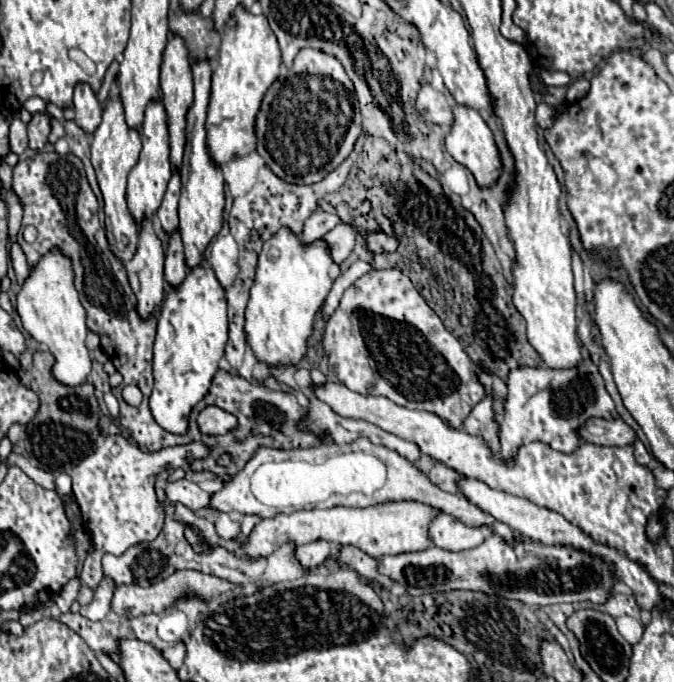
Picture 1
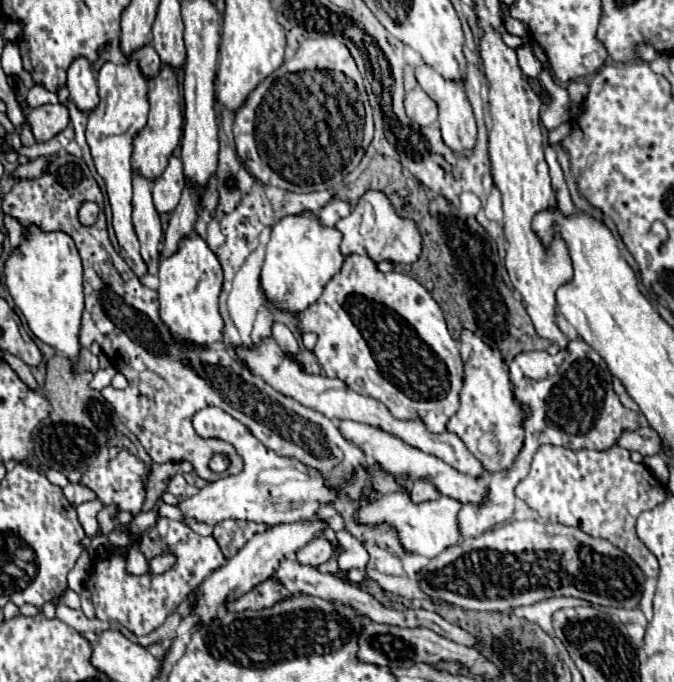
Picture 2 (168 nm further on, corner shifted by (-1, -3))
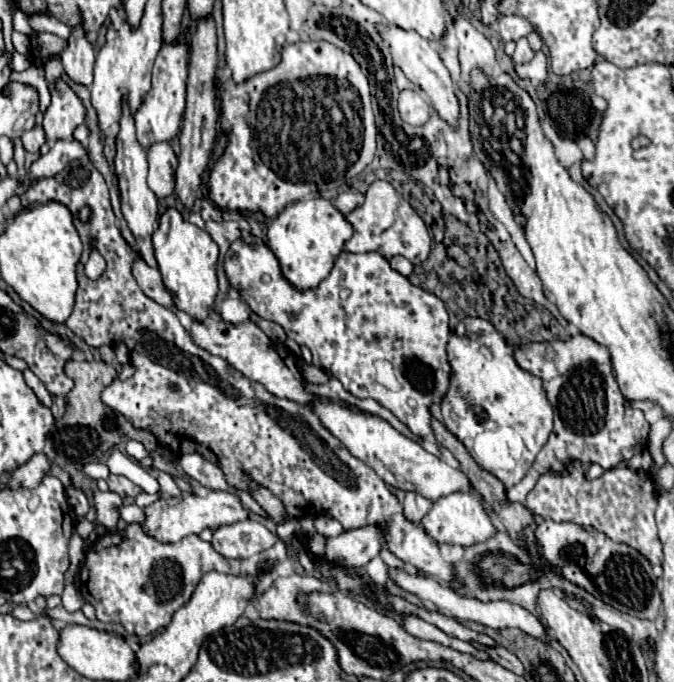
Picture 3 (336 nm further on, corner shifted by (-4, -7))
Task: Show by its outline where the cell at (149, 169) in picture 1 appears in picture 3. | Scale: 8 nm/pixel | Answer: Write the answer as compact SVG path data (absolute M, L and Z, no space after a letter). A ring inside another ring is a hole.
M181 36L169 44L163 42L155 66L153 66L153 84L145 94L139 110L135 112L135 128L139 144L151 146L153 142L169 142L179 134L183 110L185 110L185 84L187 84L187 66L189 66L189 46L181 42Z

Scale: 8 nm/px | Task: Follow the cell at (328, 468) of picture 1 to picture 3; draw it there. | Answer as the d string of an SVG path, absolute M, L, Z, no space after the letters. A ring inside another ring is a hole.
M211 490L205 496L199 494L183 494L181 498L163 496L157 502L145 506L143 512L145 512L145 520L141 522L141 528L145 530L145 534L155 536L155 540L159 542L179 542L189 534L201 534L203 528L217 530L221 526L247 520L249 514L235 494L221 492L221 490Z

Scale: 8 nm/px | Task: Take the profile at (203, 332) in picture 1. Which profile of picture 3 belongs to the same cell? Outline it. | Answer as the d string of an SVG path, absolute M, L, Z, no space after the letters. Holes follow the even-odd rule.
M167 208L159 218L159 228L153 232L153 246L163 282L175 294L175 306L193 320L207 318L217 296L215 264L219 248L215 240L199 226L187 222L177 208Z

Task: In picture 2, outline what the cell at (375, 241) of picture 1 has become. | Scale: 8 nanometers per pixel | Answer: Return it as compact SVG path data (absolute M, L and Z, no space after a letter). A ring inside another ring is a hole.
M366 192L356 208L336 222L336 230L342 234L340 250L344 256L348 254L366 254L374 262L378 260L390 260L390 262L416 262L420 256L420 232L414 226L414 222L400 218L394 208L390 206L390 200L382 192Z

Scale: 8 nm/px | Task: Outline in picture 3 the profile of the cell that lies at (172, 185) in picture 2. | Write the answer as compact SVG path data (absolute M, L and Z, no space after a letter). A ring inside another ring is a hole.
M155 142L147 148L147 160L149 160L149 178L147 184L155 192L157 198L165 198L173 194L175 182L173 174L177 168L177 156L171 150L169 142Z

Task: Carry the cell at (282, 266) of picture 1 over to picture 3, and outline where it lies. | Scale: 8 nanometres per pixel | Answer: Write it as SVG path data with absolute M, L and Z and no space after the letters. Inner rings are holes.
M327 198L299 200L287 206L267 230L267 244L277 254L285 278L297 286L297 290L309 290L329 276L337 254L343 244L353 236L353 226L347 222L345 214L333 206Z

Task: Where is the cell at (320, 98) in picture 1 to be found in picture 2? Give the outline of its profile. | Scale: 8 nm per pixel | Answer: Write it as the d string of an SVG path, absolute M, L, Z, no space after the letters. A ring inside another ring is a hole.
M336 38L304 40L296 54L274 74L270 74L258 86L258 90L250 94L242 110L238 110L232 128L238 156L264 184L270 182L272 186L288 192L314 192L332 188L358 166L366 152L364 124L368 110L370 104L362 76L346 46Z

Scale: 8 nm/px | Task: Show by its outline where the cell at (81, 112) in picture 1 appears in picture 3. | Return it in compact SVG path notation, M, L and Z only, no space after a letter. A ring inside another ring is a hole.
M83 24L71 26L71 36L67 38L67 48L61 52L61 64L71 80L85 86L93 84L93 62L95 48L83 30Z

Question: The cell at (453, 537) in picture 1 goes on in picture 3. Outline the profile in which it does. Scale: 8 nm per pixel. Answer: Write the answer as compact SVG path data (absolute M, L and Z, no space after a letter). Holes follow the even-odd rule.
M577 334L567 340L523 344L517 348L515 360L521 368L537 374L545 382L545 392L549 394L549 400L555 408L555 428L529 474L507 490L509 502L523 504L539 476L547 472L567 474L571 464L577 460L585 464L595 462L609 470L645 448L649 422L641 410L625 406L625 398L613 376L611 356L605 346L597 344L585 334Z

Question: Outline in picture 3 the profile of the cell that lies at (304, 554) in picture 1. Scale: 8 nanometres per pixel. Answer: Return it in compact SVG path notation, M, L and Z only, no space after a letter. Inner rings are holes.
M369 524L365 528L345 530L335 538L327 538L327 542L329 546L325 552L329 554L329 560L349 562L349 566L367 566L385 546L385 528Z

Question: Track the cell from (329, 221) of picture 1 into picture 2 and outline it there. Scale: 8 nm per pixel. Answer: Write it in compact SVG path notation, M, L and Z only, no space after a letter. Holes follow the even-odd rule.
M334 198L334 200L330 200L330 202L320 210L318 222L320 222L322 226L334 226L340 218L344 218L344 216L348 216L348 214L350 214L348 202Z

